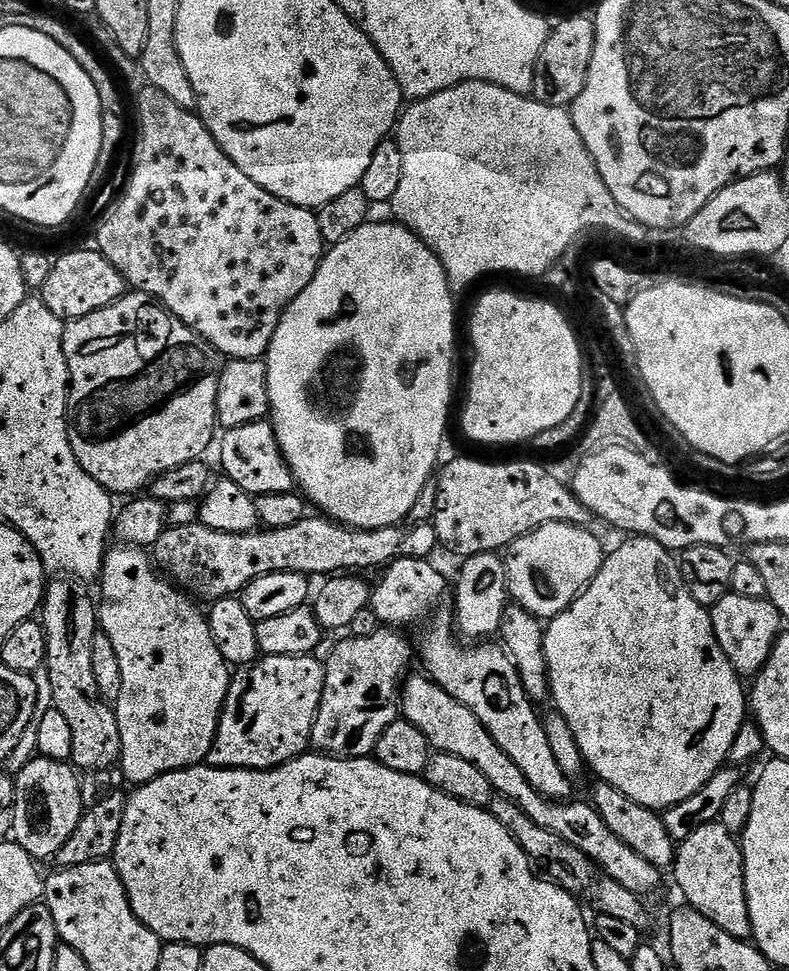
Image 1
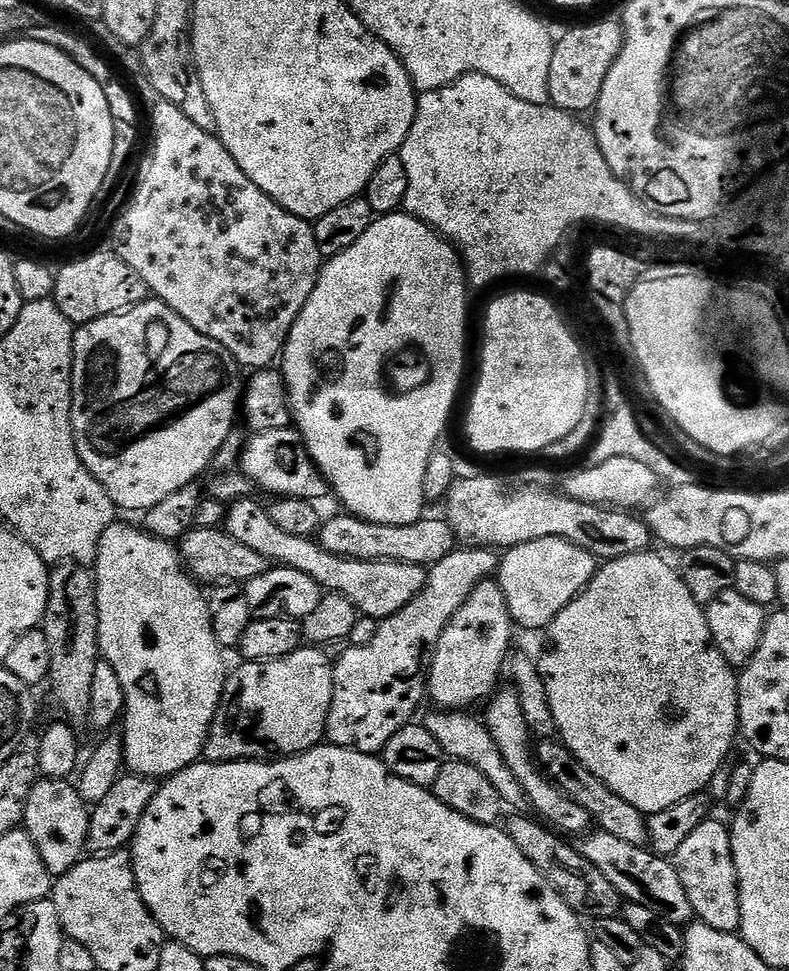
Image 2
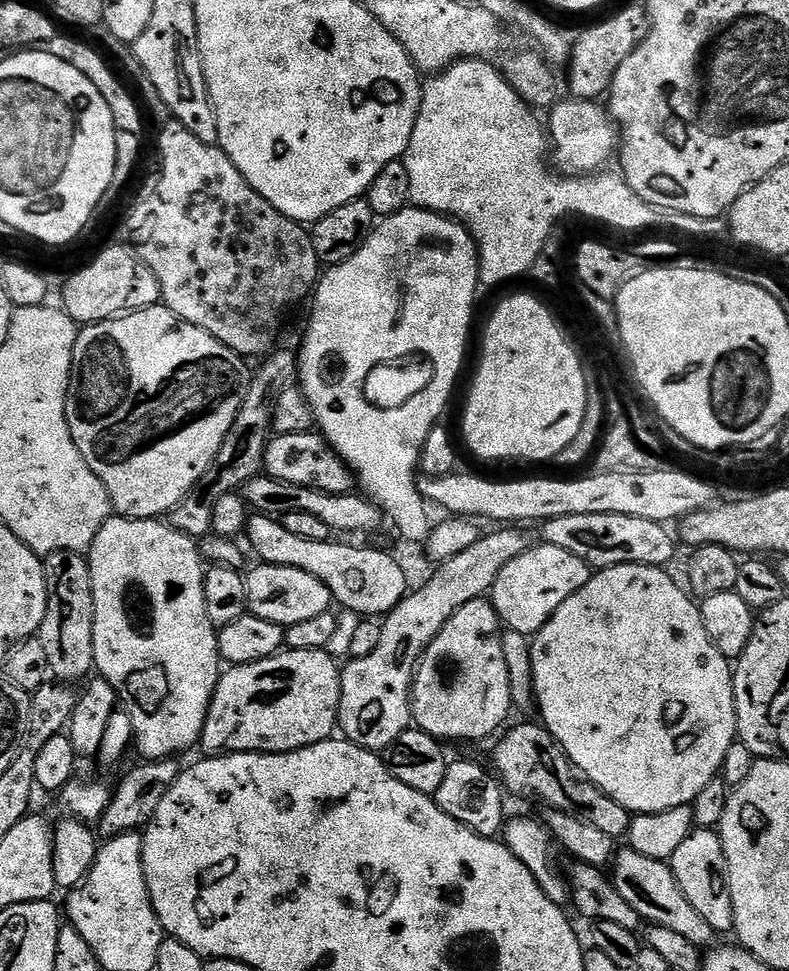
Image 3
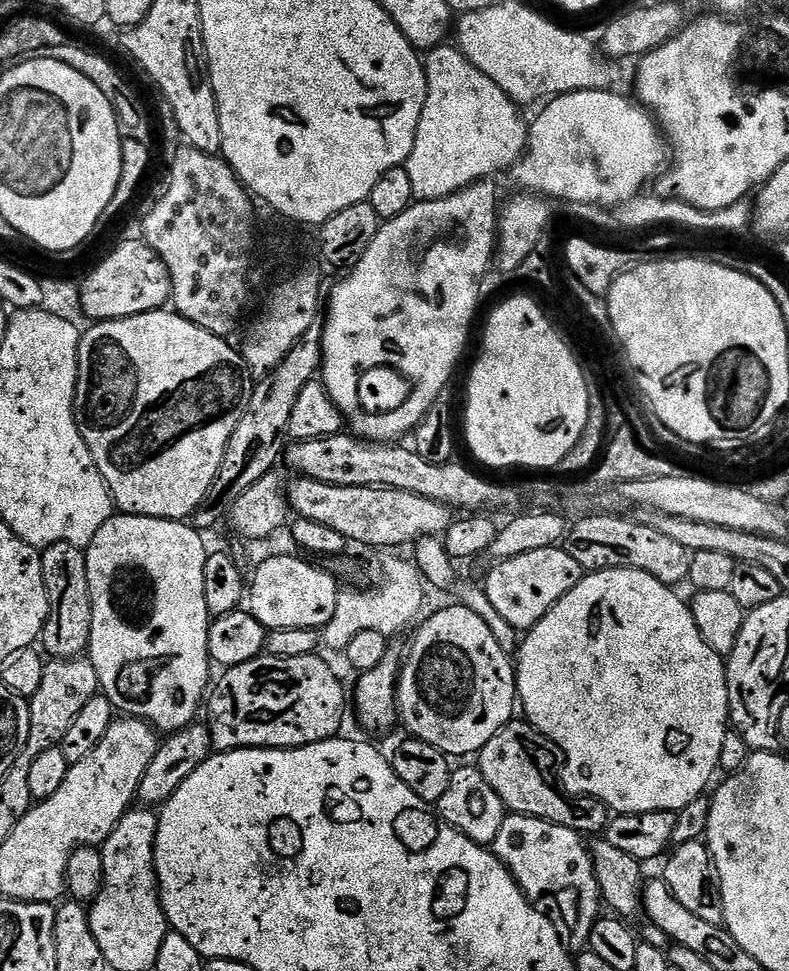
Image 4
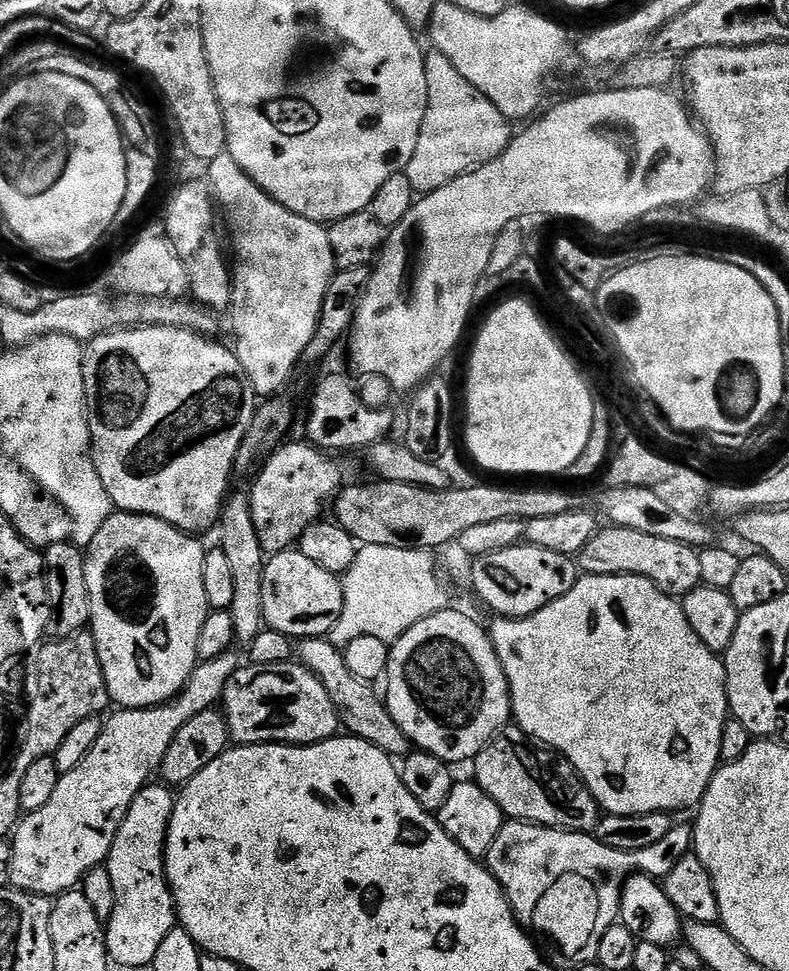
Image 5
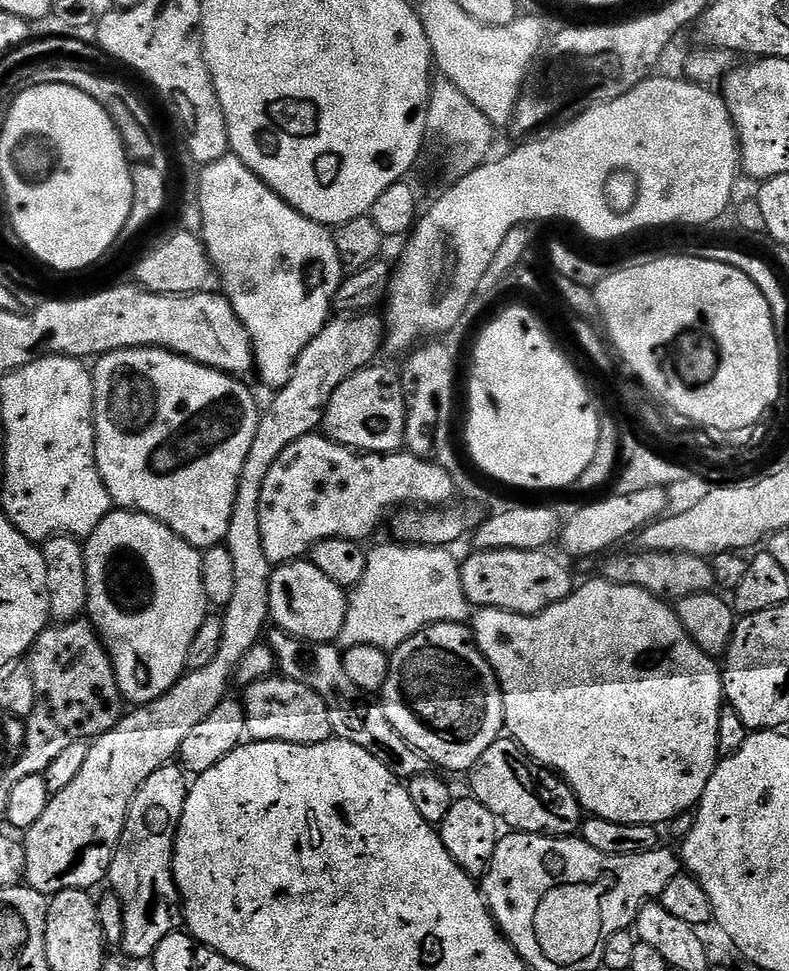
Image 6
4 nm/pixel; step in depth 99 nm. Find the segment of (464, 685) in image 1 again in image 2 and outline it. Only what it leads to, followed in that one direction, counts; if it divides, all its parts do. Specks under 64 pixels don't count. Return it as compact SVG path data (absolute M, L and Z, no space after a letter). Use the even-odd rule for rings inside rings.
M511 686L504 687L501 687L487 701L486 707L483 709L485 712L482 713L482 719L490 730L490 738L494 738L494 743L498 745L498 751L502 753L506 766L510 766L514 778L518 778L518 786L522 786L528 799L527 807L533 808L537 813L532 812L548 828L557 833L567 834L569 837L576 835L579 837L581 834L587 833L593 827L592 816L586 814L586 810L582 810L582 806L578 806L578 802L571 800L563 790L554 786L541 772L540 765L536 762L534 737L528 728L526 716L522 714L522 704L518 702L516 689Z

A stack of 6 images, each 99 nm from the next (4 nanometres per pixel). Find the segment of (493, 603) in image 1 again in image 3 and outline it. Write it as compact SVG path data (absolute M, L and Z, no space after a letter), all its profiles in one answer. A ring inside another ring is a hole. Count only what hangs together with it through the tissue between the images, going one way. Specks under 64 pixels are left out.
M481 598L466 602L466 606L459 608L450 618L450 622L446 622L446 626L438 630L438 634L422 654L420 665L416 667L416 676L412 680L412 718L415 727L435 736L441 742L484 740L487 736L495 737L505 727L504 719L512 711L510 674L506 674L506 658L502 658L500 615L491 599Z

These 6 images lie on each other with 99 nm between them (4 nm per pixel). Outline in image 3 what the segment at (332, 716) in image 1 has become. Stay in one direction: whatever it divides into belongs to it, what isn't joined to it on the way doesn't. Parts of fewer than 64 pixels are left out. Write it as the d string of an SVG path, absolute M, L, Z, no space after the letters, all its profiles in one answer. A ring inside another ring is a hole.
M500 526L497 532L485 531L474 542L474 546L468 547L462 554L455 558L450 558L445 564L439 565L435 569L436 573L421 586L420 589L409 591L394 610L383 617L380 624L380 633L378 634L378 646L366 654L366 658L357 660L349 659L348 665L343 665L340 674L340 718L338 721L339 731L343 739L349 740L359 748L367 748L370 752L377 754L383 753L384 749L398 738L413 723L412 718L412 680L416 676L416 667L420 665L422 654L430 646L430 642L450 622L450 618L459 608L466 606L466 602L487 597L491 593L494 582L498 574L502 574L502 569L514 562L518 554L526 554L530 546L528 536L523 532L520 526Z

